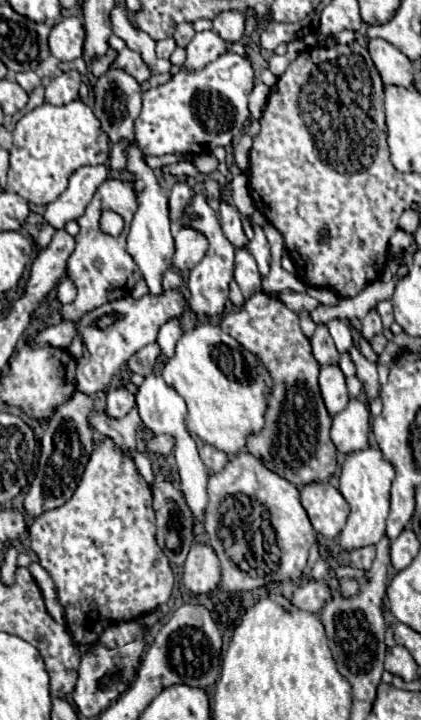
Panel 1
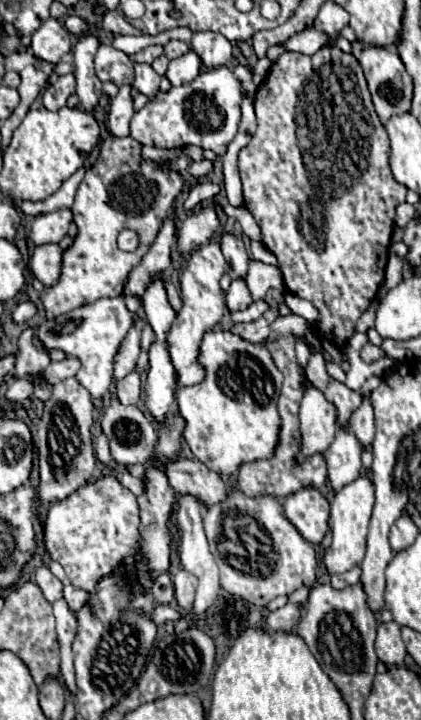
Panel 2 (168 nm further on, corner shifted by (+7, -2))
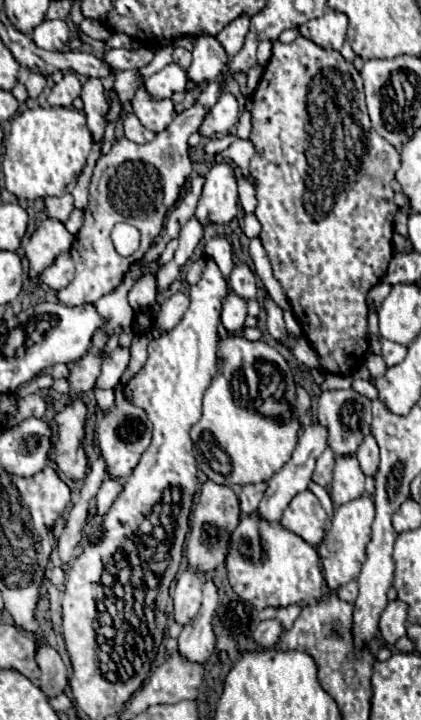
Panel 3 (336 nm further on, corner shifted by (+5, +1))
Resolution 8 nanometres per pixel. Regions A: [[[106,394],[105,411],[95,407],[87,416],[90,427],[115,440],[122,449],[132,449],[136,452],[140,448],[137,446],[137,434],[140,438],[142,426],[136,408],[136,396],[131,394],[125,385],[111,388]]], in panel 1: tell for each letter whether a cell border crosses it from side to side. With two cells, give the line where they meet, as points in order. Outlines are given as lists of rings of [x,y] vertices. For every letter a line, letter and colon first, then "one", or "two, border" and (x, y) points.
A: two, border (135, 408), (127, 415), (118, 418), (112, 417), (104, 411)

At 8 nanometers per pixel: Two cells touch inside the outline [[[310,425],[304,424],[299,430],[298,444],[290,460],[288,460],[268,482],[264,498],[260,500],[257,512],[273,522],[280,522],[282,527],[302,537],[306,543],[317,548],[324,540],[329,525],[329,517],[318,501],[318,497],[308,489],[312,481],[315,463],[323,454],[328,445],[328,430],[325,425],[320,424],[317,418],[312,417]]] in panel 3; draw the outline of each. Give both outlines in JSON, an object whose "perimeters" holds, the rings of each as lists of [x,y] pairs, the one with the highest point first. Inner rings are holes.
{"perimeters":[[[[312,417],[311,420],[312,423],[308,427],[307,424],[304,424],[303,428],[299,430],[298,444],[296,444],[290,460],[267,481],[268,488],[265,491],[264,498],[260,500],[257,512],[270,521],[279,522],[284,509],[288,507],[294,496],[308,489],[309,483],[312,481],[315,463],[323,454],[324,449],[329,447],[326,426],[320,424],[315,417]]],[[[306,489],[294,496],[279,522],[282,527],[317,548],[328,529],[329,517],[326,514],[318,497],[310,489]]]]}

